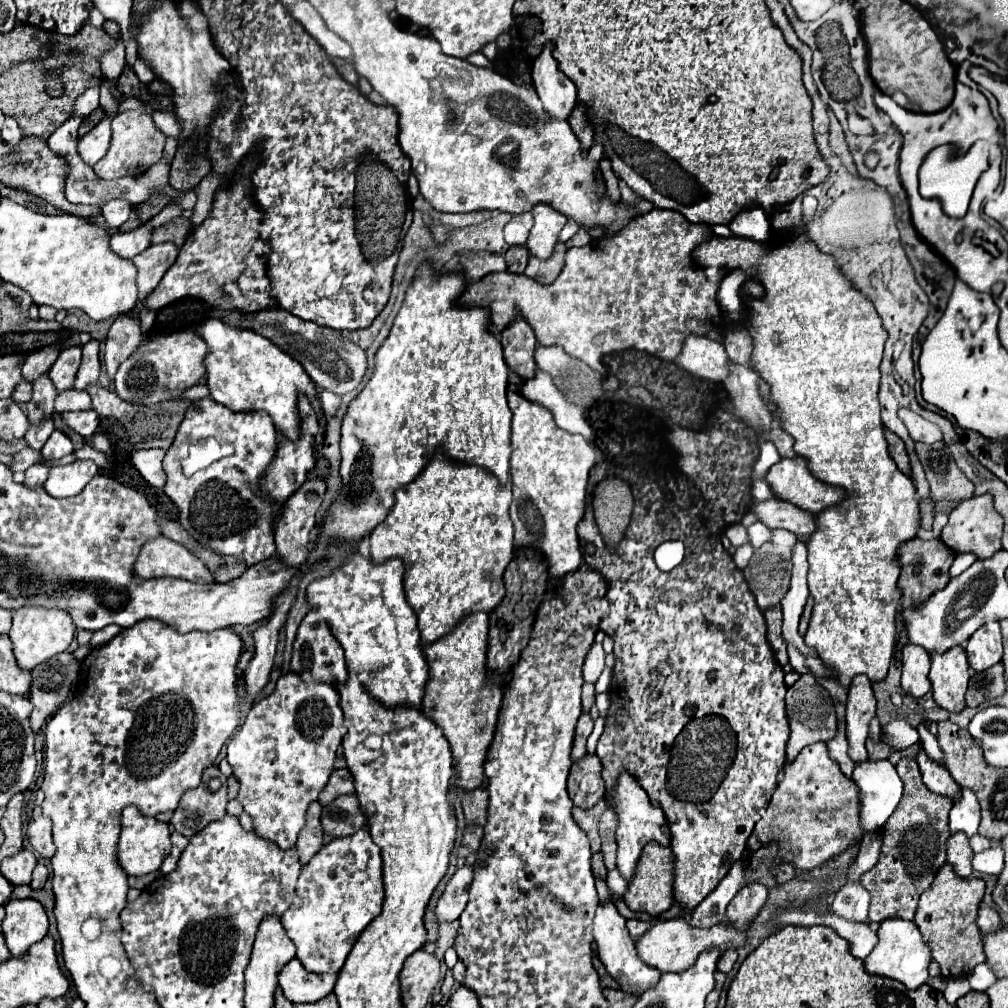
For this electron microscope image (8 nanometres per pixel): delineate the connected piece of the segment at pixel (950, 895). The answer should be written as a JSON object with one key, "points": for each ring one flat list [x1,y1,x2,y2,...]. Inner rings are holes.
{"points":[[942,864,934,876,932,886,920,896,914,924,918,926,922,940,932,950,932,958,938,962,944,978,968,976,976,964,986,960,982,948,982,934,976,926,978,904,984,896,984,880,960,878,950,864]]}

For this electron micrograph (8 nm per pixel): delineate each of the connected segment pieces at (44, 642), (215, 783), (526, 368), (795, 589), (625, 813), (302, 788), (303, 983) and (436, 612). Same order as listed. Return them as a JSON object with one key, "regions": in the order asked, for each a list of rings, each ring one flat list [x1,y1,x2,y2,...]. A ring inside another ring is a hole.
{"regions":[[[20,608,14,612,12,628,10,628,10,640,14,646,16,662,22,670,32,670,34,666,42,664,44,660,68,650,72,638,74,638,74,624,68,616,68,612,60,610,48,610,48,608]],[[208,766,202,774,200,786,188,790,180,806,170,818,170,826,186,838,198,834,206,824,226,816,226,776,218,766]],[[516,318,502,330,504,360,512,372,522,378,532,378,536,372,534,348,536,336,524,318]],[[802,540,796,542,794,550,792,550,792,582,788,592,784,594,780,606,784,612,784,624,782,624,782,638,786,644,792,644,794,648,800,650,802,656,818,656,818,652,814,648,808,648,804,644,802,634,798,634,798,622,808,598,808,560,806,560,806,544]],[[622,772,616,778,616,784,612,788,612,794,608,796,608,802,612,810,618,816,618,828,616,828,616,842,618,842,618,862,616,868,622,872,626,880,634,876,634,868,638,862,638,852,644,848,646,842,659,843,662,846,670,845,670,834,668,834,668,822,658,804,652,804,646,790,638,784,638,780,630,772]],[[288,672,280,676,270,696,252,706,244,726,236,732,236,736,228,744,228,762,232,766,232,774,240,782,236,800,242,804,244,812,250,814,254,832,260,834,264,840,274,842,282,850,296,846,298,834,306,824,308,806,318,800,318,794,324,790,334,770,336,750,346,734,338,698,340,696,336,688,332,688,330,684,316,680,306,682,300,678,300,674]],[[292,958,278,974,278,984,290,1002,318,1002,328,996,336,984,338,974,316,976,310,974,298,958]],[[436,454,426,470,394,496,396,504,392,512,370,534,370,558,374,564,382,564,390,558,400,558,404,562,406,600,418,616,420,644,428,646,452,632,468,614,492,612,502,602,506,594,502,576,514,556,514,528,508,516,512,484,500,486,496,476,490,476,484,468,456,464,444,454]]]}

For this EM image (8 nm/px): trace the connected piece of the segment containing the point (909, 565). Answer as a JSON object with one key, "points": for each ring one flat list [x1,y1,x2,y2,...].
{"points":[[914,538,906,544,900,546,900,562,902,562,902,574,900,574,900,590,902,590,902,608,914,606,926,598,930,598,930,594,934,594,936,590,944,588,946,582,950,580,948,576,948,568,954,560,952,550,948,550,948,546,942,540,920,540]]}

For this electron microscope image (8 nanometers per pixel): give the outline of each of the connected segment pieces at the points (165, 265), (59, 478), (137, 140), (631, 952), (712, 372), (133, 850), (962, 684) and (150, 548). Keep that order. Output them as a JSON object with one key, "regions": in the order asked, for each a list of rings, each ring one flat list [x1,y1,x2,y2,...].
{"regions":[[[172,242,150,244,144,252,132,258,138,268,136,284,138,284,138,300,144,300,162,280,166,270,174,264,178,256,178,248]],[[76,460,66,466,52,466,44,490,54,498,70,498,84,490,84,486,98,474,92,460]],[[126,110,116,114,112,120,112,142,108,154,94,166,94,172,104,180,124,178,124,176,140,176,152,164,162,158,166,136,154,126,152,116,142,110]],[[608,900,606,904,598,906,596,918,594,918,594,940,598,944,598,958,604,962,608,974,620,982,624,992,632,992,632,994,642,994,644,990,648,990,650,986,654,986,658,982,660,972,656,968,646,966,638,954,636,954,636,946,634,940,630,938,628,930,626,930,626,920,618,914,616,906,612,904,612,900]],[[688,334,688,338,682,342,676,364,680,364,684,370,698,378,722,382,724,376,728,376,726,360,728,356,720,342,714,342,706,336]],[[126,806,120,816,120,842,118,842,118,860,122,868,128,872,128,876,144,876,150,872,156,872,162,864,162,860,170,852,170,826,164,822,158,822,152,816,144,816,136,806]],[[952,648,944,654,932,654,932,668,930,668,930,682,934,702,948,710,960,712,966,708,966,688,970,680,966,652,962,648]],[[166,536,150,540,140,550,140,556,134,564,134,572,140,578,172,576,188,582,214,582,212,572,196,554]]]}

